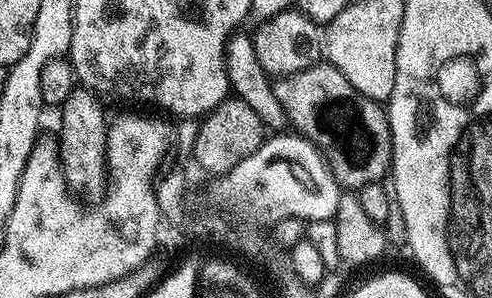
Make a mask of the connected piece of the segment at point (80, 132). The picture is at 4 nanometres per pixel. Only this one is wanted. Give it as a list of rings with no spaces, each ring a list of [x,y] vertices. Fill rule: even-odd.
[[[77,89],[66,97],[63,107],[59,108],[60,115],[60,155],[58,151],[58,164],[64,172],[64,182],[69,192],[81,195],[90,205],[103,203],[104,196],[110,187],[110,164],[108,162],[108,129],[109,120],[104,120],[105,104],[90,91]]]

